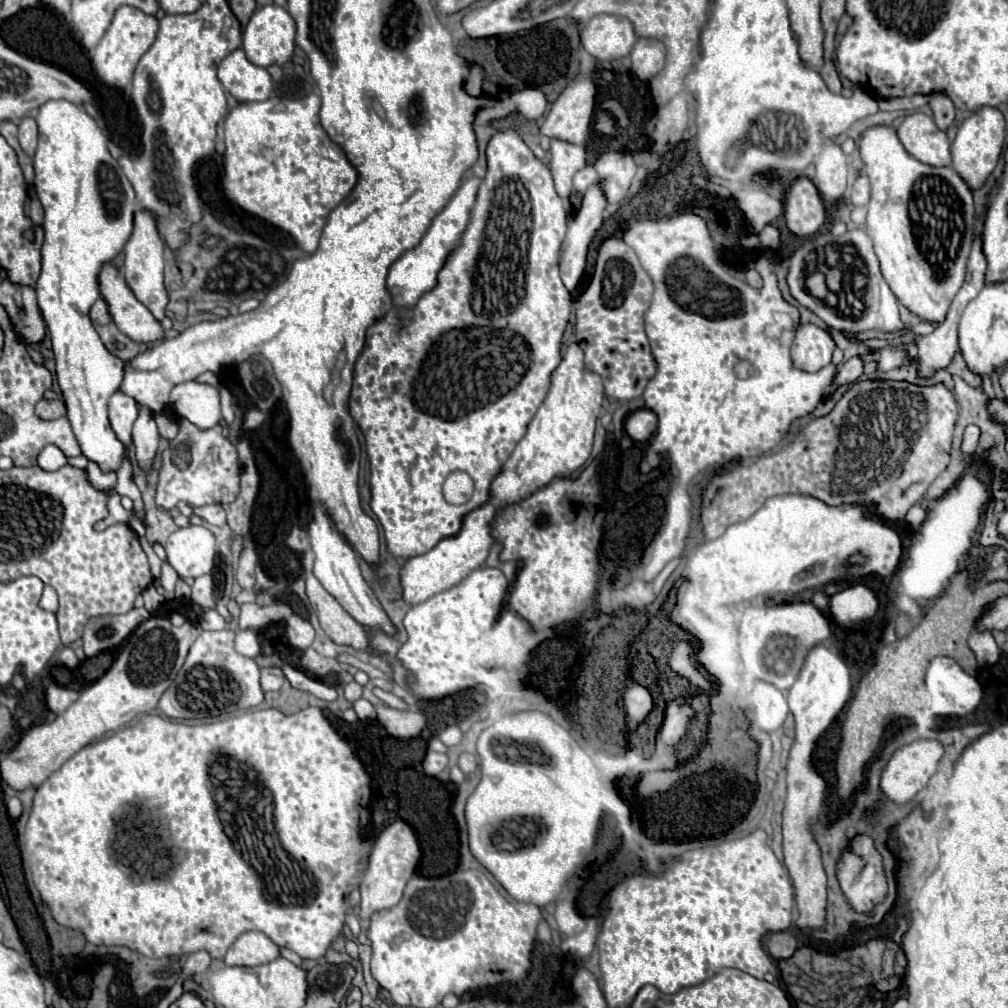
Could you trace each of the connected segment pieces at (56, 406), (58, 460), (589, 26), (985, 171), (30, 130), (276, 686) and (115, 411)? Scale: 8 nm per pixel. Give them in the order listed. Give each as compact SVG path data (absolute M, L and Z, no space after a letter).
M41 399L37 405L35 405L35 413L41 417L41 419L59 419L67 413L65 409L65 403L61 399L53 399L53 401L47 401L47 399Z
M47 445L47 447L41 451L41 455L37 457L37 465L39 465L41 469L45 469L45 471L57 471L57 469L63 467L63 455L61 455L61 451L59 451L57 447Z
M597 15L581 29L583 47L601 61L627 57L635 41L637 37L629 19L617 15Z
M983 107L979 111L973 111L959 125L957 137L951 143L951 157L953 157L951 167L965 179L965 183L971 189L981 187L985 183L985 179L991 175L991 171L995 169L997 159L999 159L1001 149L1003 149L1005 133L1007 133L1007 121L1005 121L1003 113L995 107Z
M31 117L21 119L19 143L21 143L21 149L25 151L25 155L33 157L35 147L37 147L37 125L35 125L35 119L31 119Z
M277 667L261 669L261 687L263 687L263 691L279 691L283 681L285 681L285 675L283 675L281 669L277 669Z
M117 391L109 399L109 421L117 437L129 445L131 443L131 427L137 419L137 403L133 397Z

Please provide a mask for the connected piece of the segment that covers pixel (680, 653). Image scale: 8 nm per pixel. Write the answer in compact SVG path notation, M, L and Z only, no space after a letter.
M679 641L675 645L671 659L669 659L669 667L673 671L677 671L681 677L693 681L703 691L713 689L713 687L709 687L709 679L705 679L705 675L701 675L701 671L697 671L697 663L693 663L693 647L689 647L689 641Z

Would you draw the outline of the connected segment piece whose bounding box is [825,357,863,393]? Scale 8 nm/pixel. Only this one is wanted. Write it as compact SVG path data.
M851 357L849 361L845 361L845 363L841 365L841 369L837 371L837 375L835 375L833 383L827 387L827 391L825 391L825 393L835 391L835 387L837 387L837 385L853 383L853 381L857 381L861 375L863 375L863 359L861 359L861 357Z

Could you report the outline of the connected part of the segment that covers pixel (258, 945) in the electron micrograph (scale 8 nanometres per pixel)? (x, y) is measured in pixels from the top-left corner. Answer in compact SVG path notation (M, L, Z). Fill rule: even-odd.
M247 931L229 947L223 961L225 961L225 965L255 967L255 965L271 963L279 955L281 955L279 945L275 945L265 933Z

